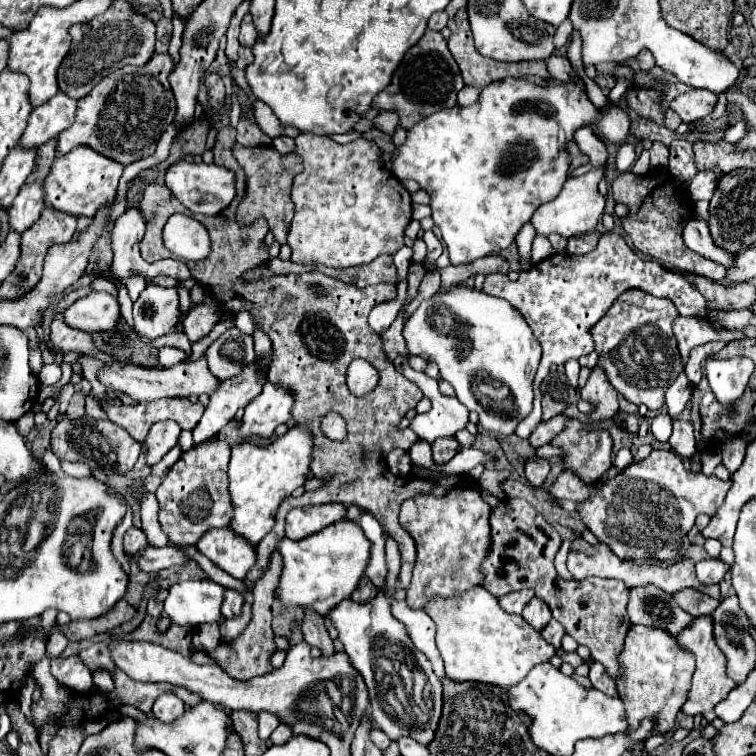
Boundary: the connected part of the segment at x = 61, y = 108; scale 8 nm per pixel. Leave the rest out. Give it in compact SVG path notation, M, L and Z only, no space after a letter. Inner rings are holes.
M62 91L56 97L52 97L48 103L36 107L30 113L26 131L22 133L20 147L36 149L46 141L58 137L64 129L72 125L74 109L76 109L76 99L70 99Z

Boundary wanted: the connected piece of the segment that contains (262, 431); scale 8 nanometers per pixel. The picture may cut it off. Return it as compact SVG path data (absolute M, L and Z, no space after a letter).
M266 383L262 393L250 401L244 409L244 417L238 425L238 435L242 439L248 439L250 435L268 439L272 437L274 429L280 423L290 421L290 409L292 409L294 397L288 389L276 387L272 383Z

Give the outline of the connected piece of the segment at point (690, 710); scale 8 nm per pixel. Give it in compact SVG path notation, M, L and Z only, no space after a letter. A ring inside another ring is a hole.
M702 615L698 619L694 619L694 625L690 629L684 629L678 637L678 647L686 649L688 653L692 653L696 657L696 673L692 679L692 689L688 695L688 701L682 705L682 713L684 715L698 715L704 711L712 711L716 703L724 701L728 697L728 693L736 687L732 679L726 677L726 657L722 655L722 651L716 647L714 643L714 635L712 635L712 619Z

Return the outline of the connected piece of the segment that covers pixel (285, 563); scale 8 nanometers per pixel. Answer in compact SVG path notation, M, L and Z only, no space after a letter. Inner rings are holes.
M338 521L302 541L290 541L284 537L280 541L280 553L282 573L276 587L276 599L280 599L282 607L310 607L320 615L328 615L330 609L348 599L358 587L370 557L370 541L362 533L360 525Z

